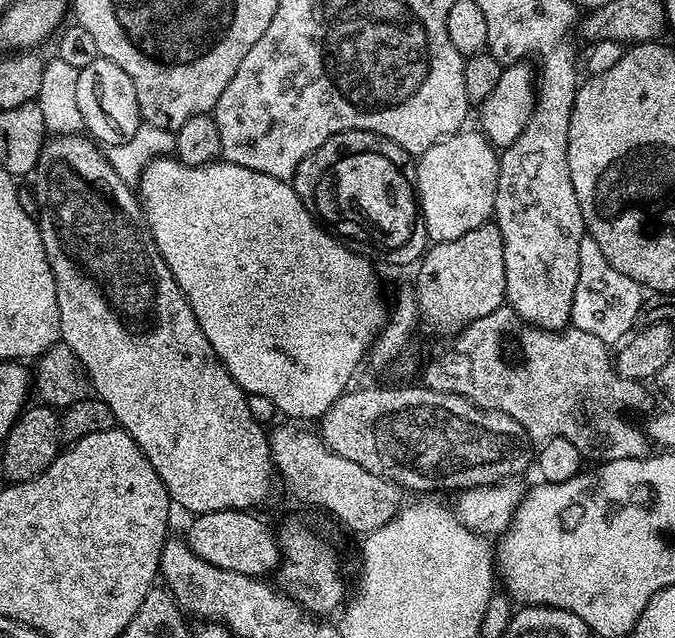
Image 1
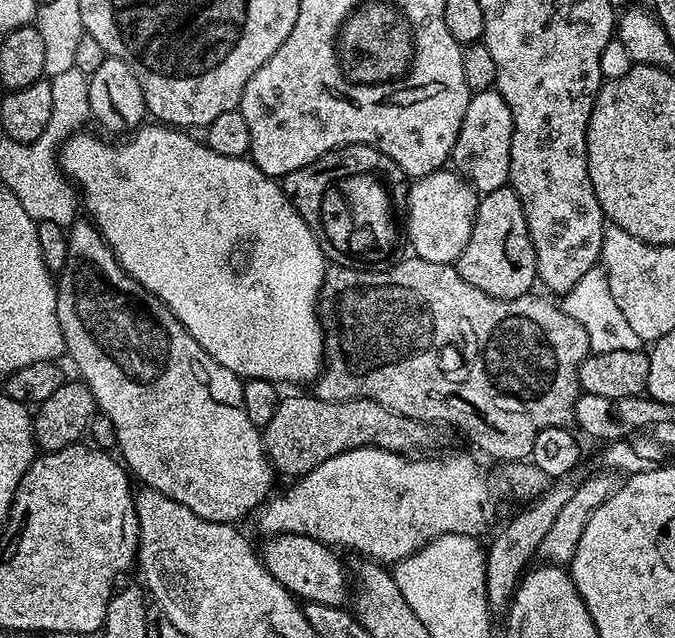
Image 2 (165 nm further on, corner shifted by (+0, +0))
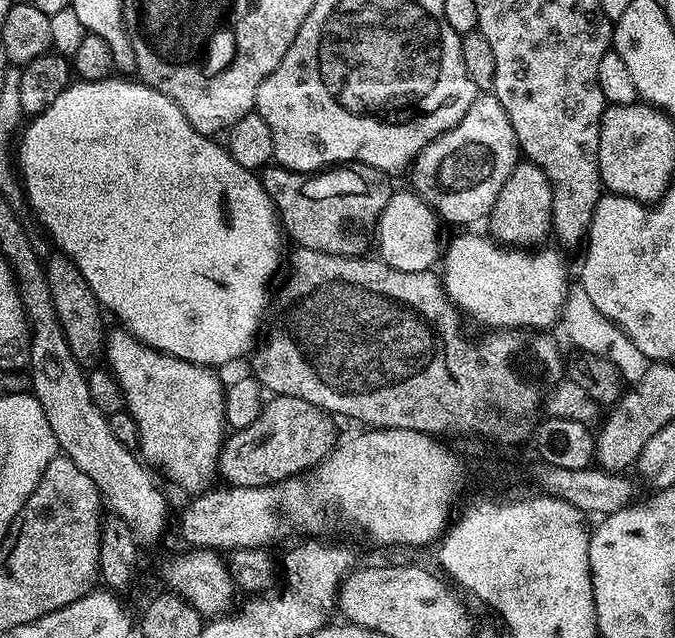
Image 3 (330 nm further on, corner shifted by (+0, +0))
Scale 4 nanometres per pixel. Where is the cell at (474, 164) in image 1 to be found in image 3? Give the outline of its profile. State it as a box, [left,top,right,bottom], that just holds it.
[378,190,442,272]

